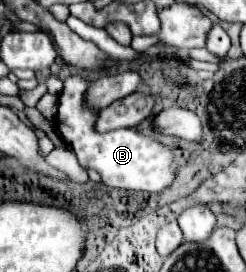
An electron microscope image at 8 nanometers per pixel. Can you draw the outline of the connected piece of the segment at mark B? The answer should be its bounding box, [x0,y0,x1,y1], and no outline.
[56,76,174,192]

